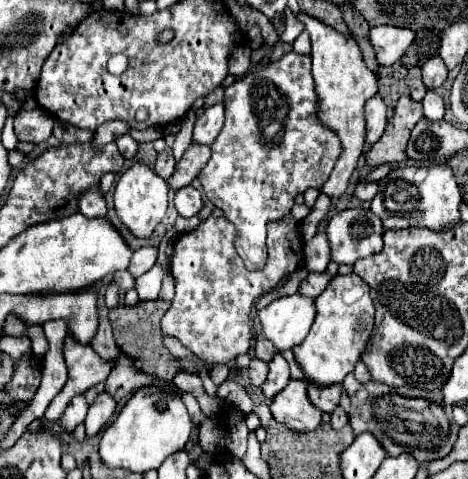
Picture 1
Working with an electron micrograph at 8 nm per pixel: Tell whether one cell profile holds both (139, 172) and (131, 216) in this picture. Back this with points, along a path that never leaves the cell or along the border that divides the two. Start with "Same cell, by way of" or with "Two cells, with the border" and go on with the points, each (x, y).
Same cell, by way of (139, 186), (134, 192), (133, 212)

